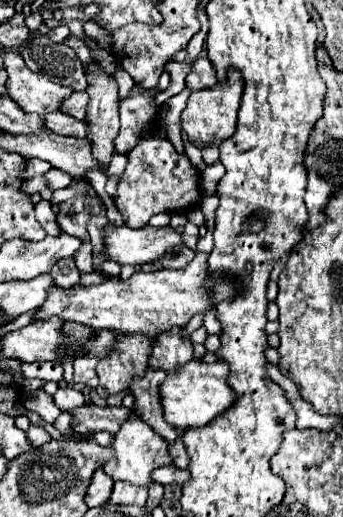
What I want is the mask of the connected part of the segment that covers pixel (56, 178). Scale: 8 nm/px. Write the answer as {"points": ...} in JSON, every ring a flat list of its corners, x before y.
{"points":[[51,168,49,172,45,173,45,177,52,192,69,186,73,180,69,174,56,168]]}

